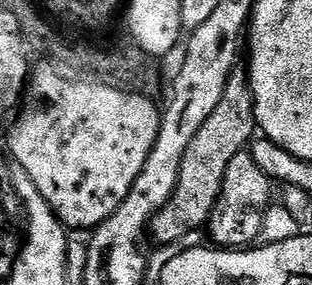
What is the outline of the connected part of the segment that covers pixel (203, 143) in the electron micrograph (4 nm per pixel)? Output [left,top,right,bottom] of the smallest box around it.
[148,71,255,245]

